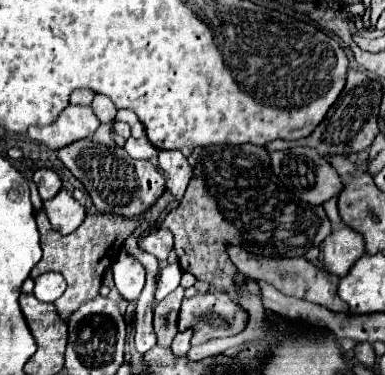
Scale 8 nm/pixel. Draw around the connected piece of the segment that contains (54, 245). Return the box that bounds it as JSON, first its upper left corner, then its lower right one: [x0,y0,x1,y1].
[29,209,139,319]

